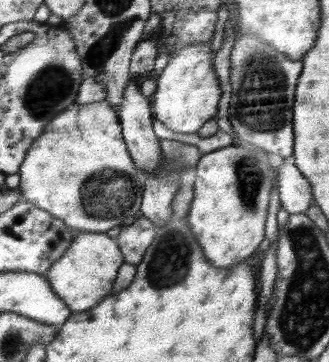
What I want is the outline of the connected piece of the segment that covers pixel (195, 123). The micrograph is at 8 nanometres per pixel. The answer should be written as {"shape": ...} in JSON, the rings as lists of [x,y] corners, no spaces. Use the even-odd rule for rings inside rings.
{"shape":[[[188,45],[184,50],[172,54],[164,71],[156,76],[157,87],[151,98],[153,119],[158,119],[174,133],[198,133],[219,111],[223,89],[220,88],[215,69],[212,69],[214,54],[210,51],[208,45]]]}

